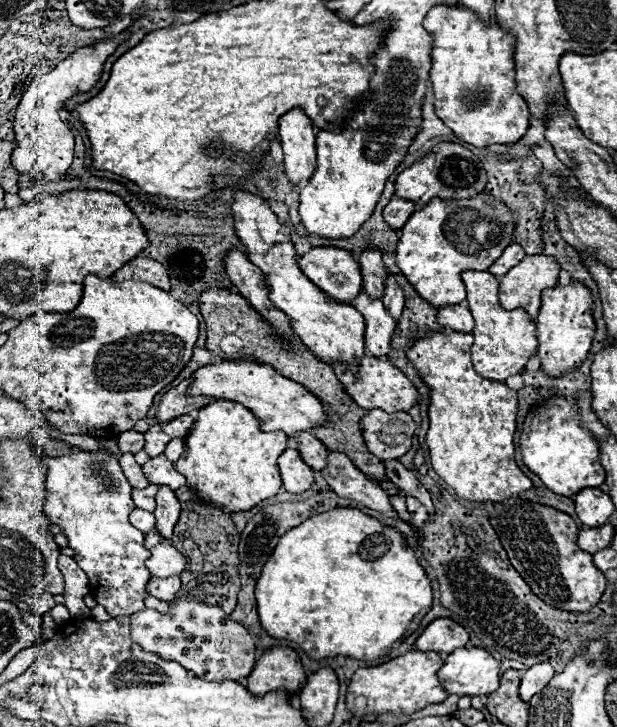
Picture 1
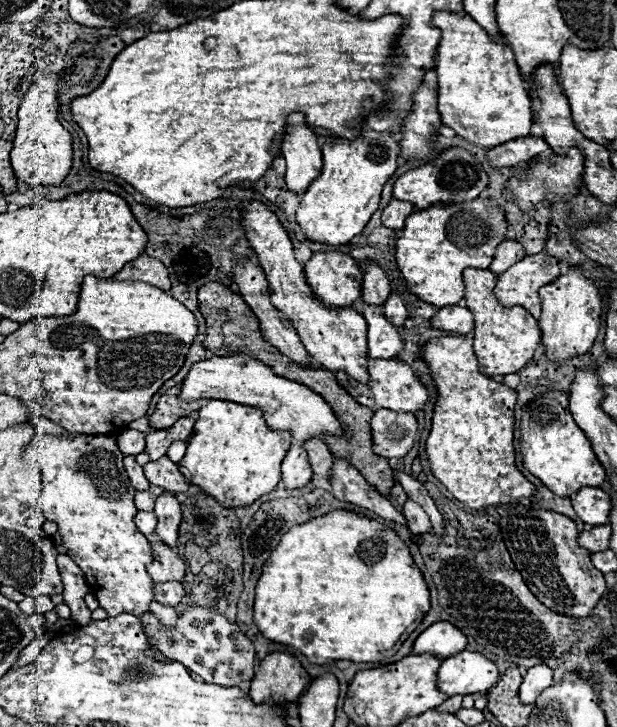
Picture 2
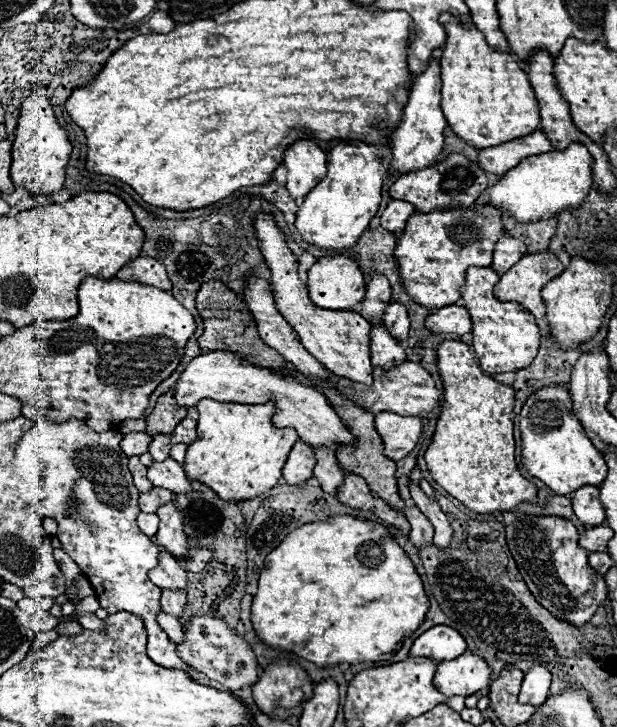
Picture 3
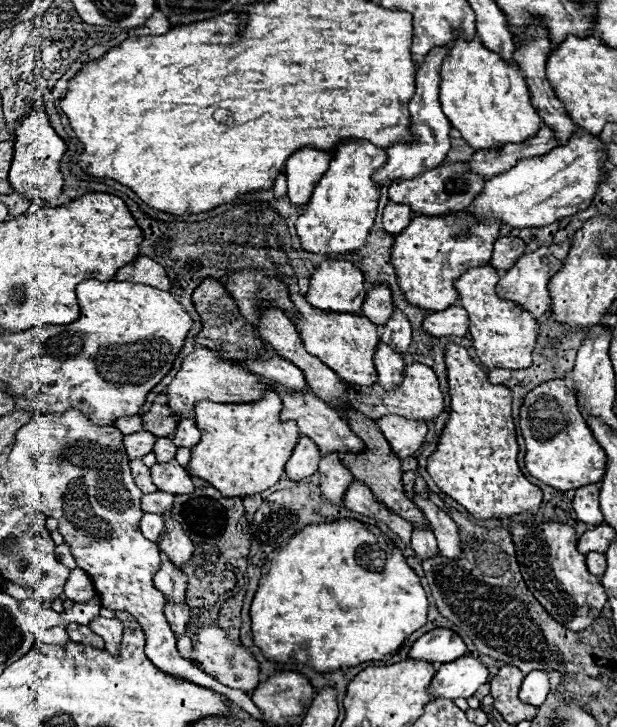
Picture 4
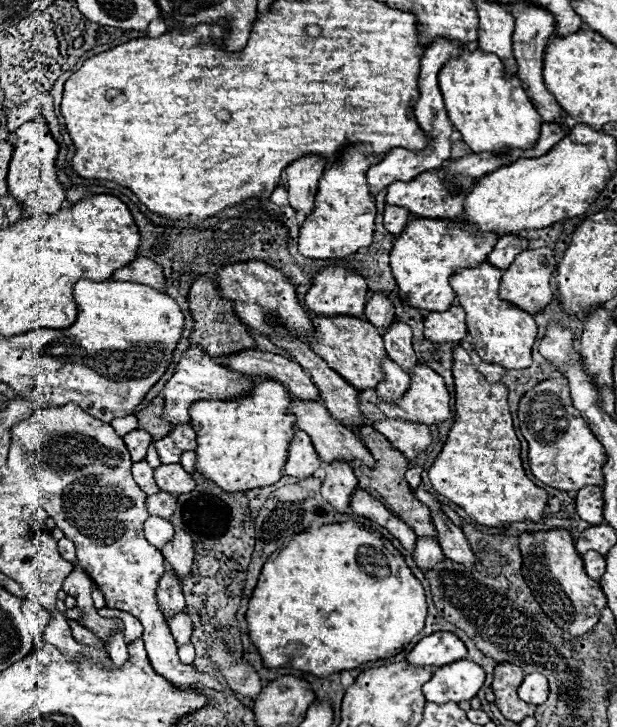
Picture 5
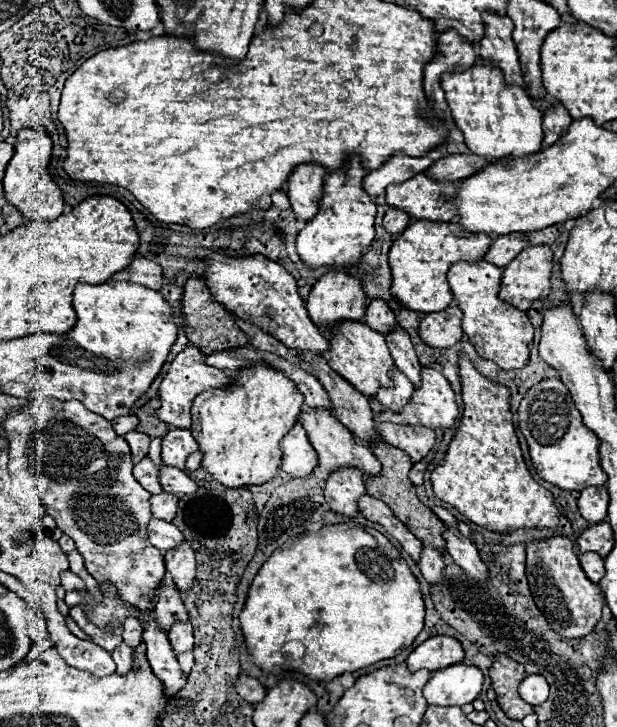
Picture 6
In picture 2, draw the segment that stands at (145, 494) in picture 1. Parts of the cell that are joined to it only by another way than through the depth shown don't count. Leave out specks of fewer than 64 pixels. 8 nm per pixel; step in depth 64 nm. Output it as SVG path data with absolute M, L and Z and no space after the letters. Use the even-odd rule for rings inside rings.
M150 486L150 488L144 490L144 492L136 492L134 502L136 502L138 510L154 510L156 498L158 498L160 494L164 494L164 492L166 492L166 490L160 490L158 486Z

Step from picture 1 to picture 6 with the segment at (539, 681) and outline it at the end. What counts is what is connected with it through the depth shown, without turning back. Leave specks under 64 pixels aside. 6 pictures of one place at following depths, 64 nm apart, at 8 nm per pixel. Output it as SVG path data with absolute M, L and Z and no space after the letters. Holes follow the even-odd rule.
M538 674L526 676L526 678L520 682L518 692L520 692L520 696L522 696L528 704L532 704L532 706L538 706L538 704L546 702L546 700L548 700L548 694L550 694L550 692L548 692L548 682L546 682L542 676L538 676Z

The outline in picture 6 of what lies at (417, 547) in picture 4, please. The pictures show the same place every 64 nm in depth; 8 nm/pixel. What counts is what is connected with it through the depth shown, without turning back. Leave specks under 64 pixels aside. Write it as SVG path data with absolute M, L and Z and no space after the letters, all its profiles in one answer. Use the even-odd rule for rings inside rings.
M424 546L418 566L420 566L420 570L422 570L422 574L424 574L424 578L430 586L444 584L444 578L442 578L442 570L446 566L444 564L444 554L434 550L432 546Z

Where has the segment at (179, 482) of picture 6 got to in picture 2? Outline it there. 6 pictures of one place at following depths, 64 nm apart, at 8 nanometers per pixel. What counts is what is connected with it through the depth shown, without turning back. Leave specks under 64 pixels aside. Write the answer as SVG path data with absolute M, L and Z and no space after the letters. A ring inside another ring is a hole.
M160 458L154 462L144 464L144 474L150 480L150 484L166 488L168 492L176 494L176 492L186 492L190 482L180 474L178 464L174 464L170 458Z

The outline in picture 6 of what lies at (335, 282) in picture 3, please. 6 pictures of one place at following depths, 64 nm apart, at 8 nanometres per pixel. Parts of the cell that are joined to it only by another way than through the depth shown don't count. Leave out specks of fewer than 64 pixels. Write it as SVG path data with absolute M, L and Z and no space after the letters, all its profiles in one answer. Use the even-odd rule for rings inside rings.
M330 272L330 274L322 276L316 282L316 286L312 286L310 298L306 300L306 310L308 310L308 316L312 318L312 322L320 330L334 330L340 322L346 322L346 320L360 322L364 318L366 294L364 294L364 288L358 278L352 278L344 272Z

